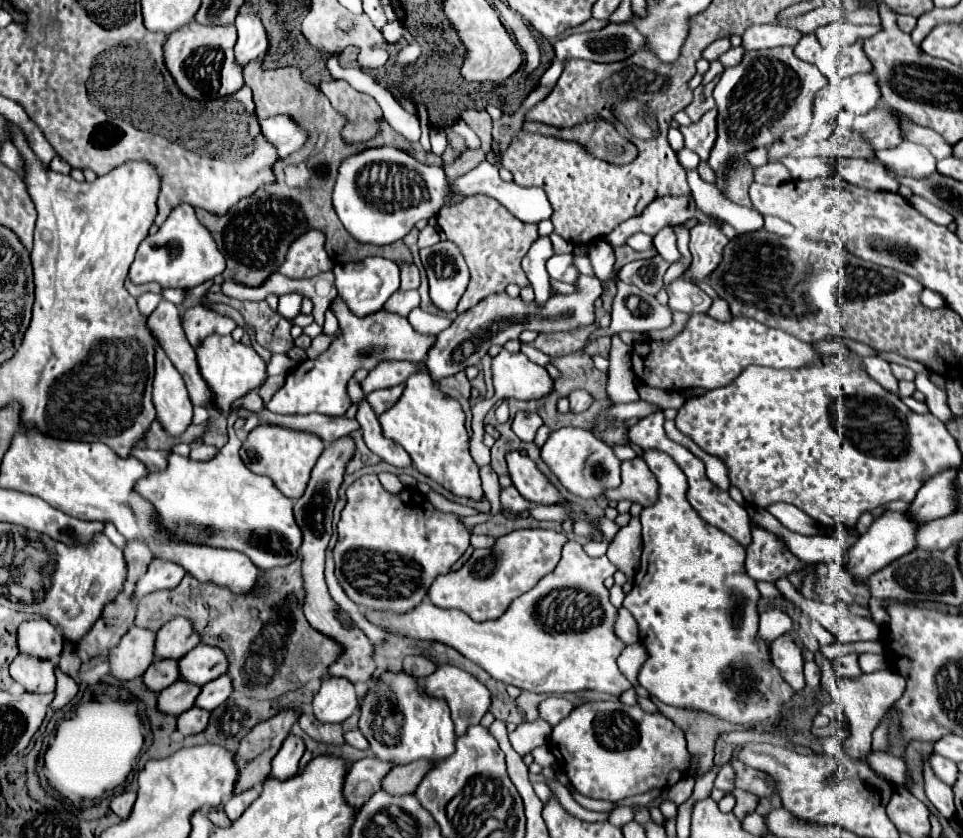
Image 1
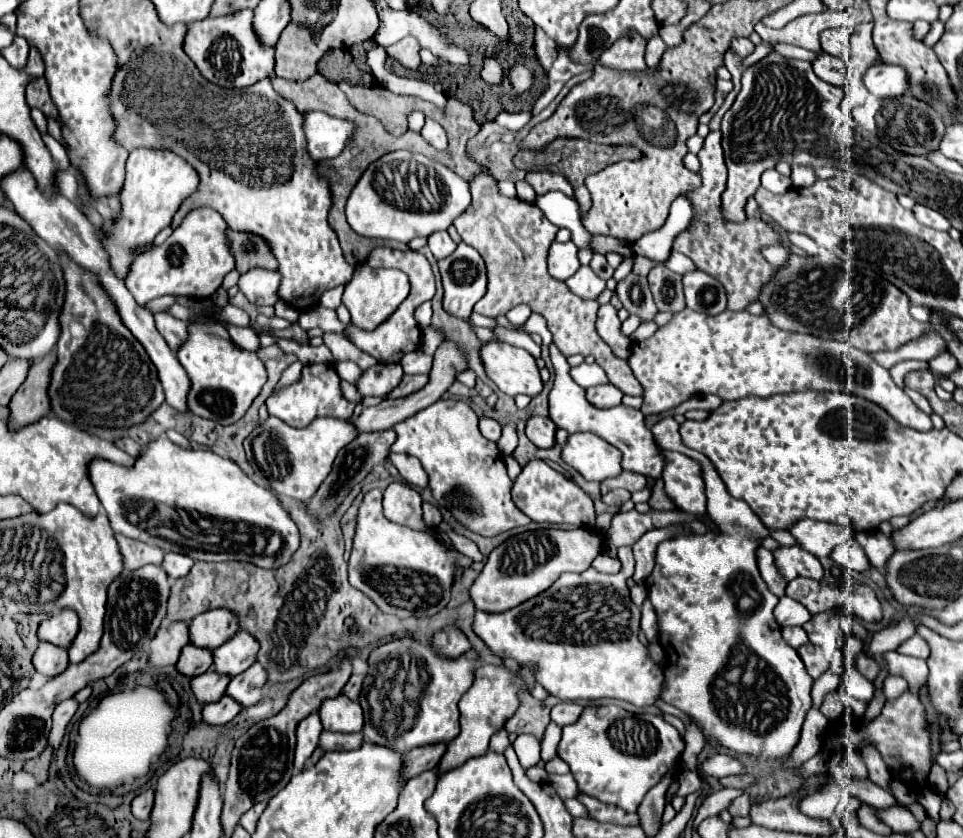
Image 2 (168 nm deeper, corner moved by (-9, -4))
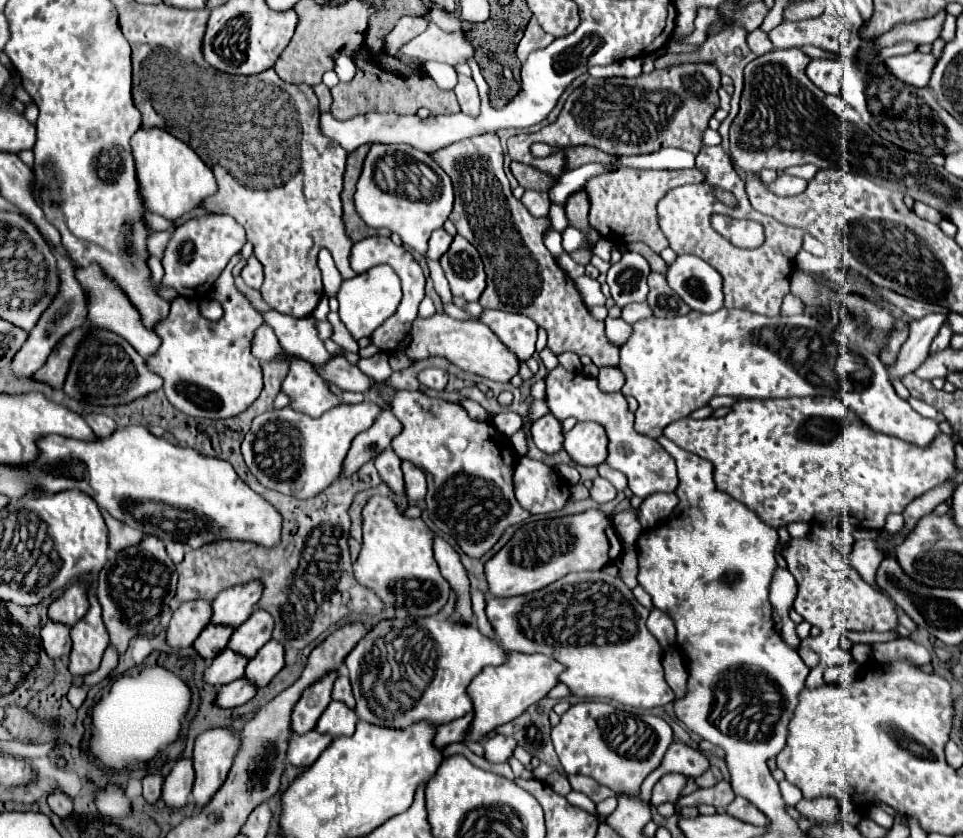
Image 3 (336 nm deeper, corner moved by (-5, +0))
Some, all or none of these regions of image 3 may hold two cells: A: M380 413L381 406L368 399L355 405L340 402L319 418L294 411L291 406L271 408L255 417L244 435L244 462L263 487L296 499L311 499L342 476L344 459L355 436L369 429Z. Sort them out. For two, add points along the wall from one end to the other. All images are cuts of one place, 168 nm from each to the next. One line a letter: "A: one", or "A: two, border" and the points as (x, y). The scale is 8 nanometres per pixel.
A: one

